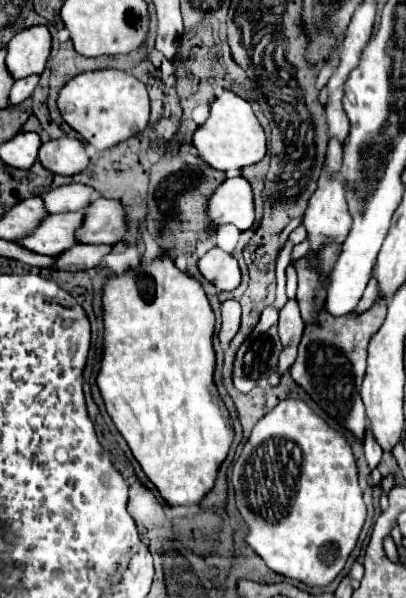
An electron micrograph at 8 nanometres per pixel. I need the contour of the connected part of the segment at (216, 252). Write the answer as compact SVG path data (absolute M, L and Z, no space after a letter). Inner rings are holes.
M219 247L209 249L199 259L199 271L209 283L215 285L219 293L233 291L241 283L241 269L237 265L237 259Z

